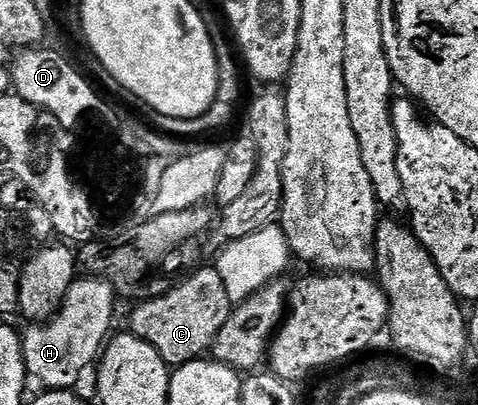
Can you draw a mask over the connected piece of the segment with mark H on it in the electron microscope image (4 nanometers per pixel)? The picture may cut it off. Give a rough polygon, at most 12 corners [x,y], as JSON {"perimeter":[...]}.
{"perimeter":[[77,277],[23,332],[24,370],[75,388],[110,335],[117,288]]}

